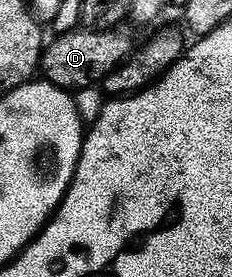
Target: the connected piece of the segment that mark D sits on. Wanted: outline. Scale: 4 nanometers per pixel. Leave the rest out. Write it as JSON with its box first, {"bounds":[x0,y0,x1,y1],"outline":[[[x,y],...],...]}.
{"bounds":[40,26,131,90],"outline":[[[82,26],[73,32],[60,32],[42,49],[40,72],[51,84],[67,90],[97,85],[107,74],[131,55],[130,40],[122,30],[99,31]]]}

